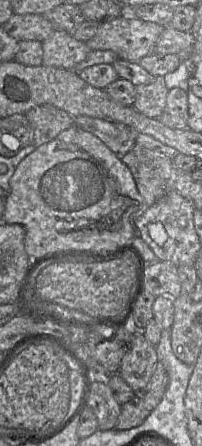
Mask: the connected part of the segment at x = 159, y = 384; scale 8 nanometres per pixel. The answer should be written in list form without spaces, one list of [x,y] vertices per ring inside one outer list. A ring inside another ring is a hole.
[[[157,362],[148,384],[136,391],[130,401],[121,405],[115,429],[127,430],[141,425],[162,400],[167,386],[166,369],[162,363]]]

